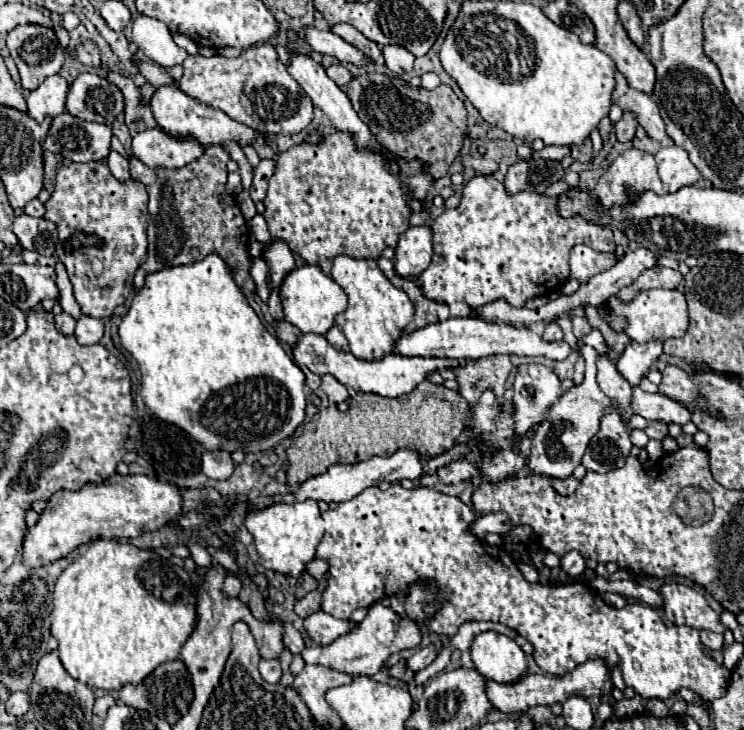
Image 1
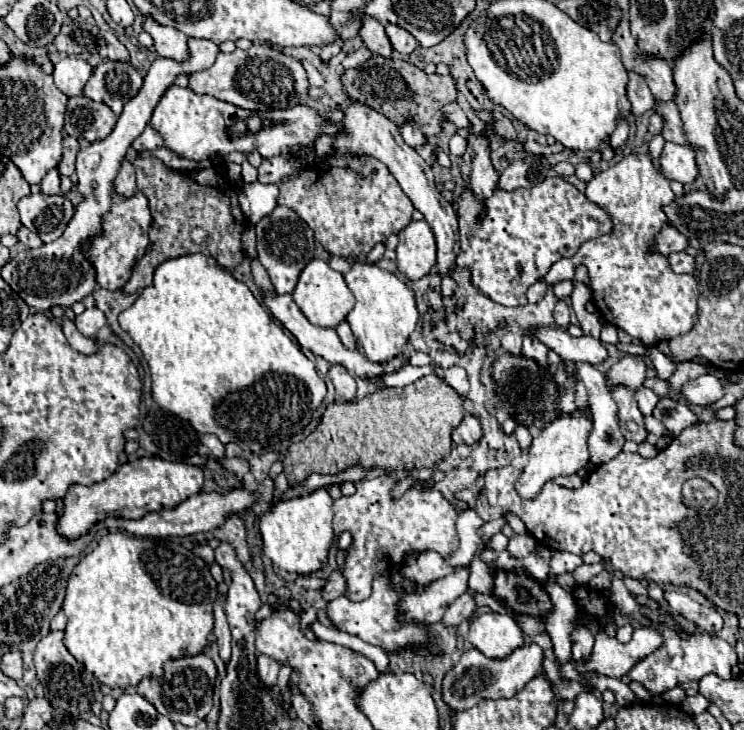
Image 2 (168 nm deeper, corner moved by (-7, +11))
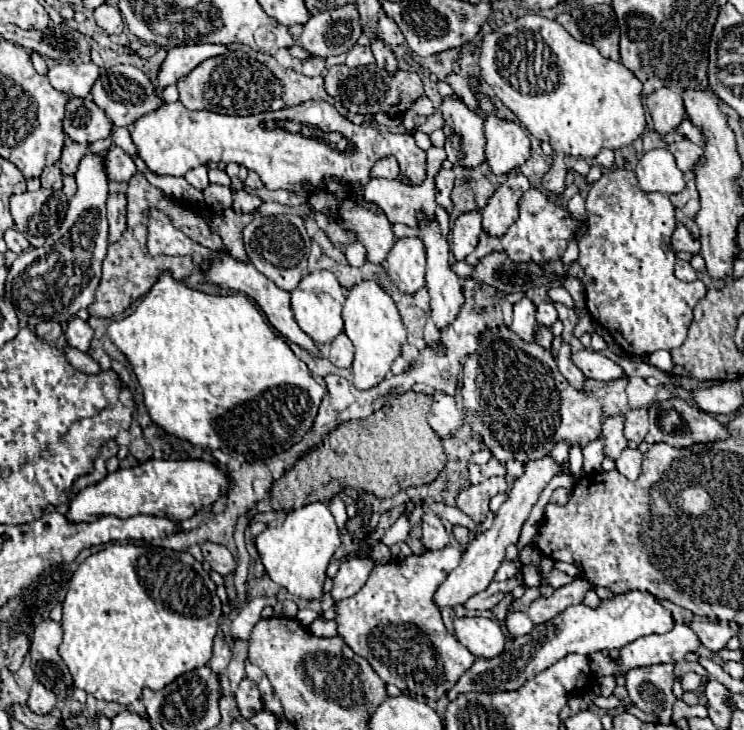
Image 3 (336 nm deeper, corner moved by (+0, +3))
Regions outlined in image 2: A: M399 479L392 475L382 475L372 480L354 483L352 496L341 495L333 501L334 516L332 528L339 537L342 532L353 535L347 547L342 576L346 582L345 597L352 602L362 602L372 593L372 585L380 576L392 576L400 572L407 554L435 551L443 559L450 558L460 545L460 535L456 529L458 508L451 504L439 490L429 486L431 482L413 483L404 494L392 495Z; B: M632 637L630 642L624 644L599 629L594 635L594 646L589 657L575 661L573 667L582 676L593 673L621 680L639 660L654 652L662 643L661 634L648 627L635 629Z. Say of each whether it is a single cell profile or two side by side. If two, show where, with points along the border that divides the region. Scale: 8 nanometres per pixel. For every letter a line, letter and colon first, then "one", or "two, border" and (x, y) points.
A: one
B: one

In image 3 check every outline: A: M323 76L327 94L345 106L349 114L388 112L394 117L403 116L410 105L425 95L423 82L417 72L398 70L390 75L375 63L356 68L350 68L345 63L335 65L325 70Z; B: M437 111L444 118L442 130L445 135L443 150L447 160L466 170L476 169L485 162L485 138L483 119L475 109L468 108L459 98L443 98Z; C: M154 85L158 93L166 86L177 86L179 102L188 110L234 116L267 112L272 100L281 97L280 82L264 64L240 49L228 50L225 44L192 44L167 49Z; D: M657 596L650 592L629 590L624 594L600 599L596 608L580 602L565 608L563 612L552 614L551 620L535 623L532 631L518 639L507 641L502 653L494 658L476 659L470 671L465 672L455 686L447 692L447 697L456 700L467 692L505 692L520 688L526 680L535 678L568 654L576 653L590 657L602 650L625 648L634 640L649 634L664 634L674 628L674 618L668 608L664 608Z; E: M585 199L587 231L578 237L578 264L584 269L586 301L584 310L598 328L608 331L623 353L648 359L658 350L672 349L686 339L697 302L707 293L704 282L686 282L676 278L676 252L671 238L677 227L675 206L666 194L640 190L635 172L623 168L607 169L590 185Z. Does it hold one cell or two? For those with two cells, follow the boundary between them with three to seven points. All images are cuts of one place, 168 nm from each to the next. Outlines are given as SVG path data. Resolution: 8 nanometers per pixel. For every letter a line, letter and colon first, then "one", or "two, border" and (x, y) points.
A: one
B: one
C: two, border (228, 50), (203, 59), (175, 85)
D: one
E: one

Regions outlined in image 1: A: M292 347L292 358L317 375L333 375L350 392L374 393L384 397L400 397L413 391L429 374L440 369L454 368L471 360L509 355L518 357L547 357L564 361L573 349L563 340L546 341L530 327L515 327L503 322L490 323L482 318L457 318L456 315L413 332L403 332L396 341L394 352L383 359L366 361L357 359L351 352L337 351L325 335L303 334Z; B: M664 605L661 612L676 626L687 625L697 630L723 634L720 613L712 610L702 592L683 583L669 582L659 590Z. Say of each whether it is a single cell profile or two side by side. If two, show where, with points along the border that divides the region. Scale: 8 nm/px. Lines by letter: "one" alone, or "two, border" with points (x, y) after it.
A: two, border (392, 352), (406, 356), (458, 358), (467, 361)
B: one

